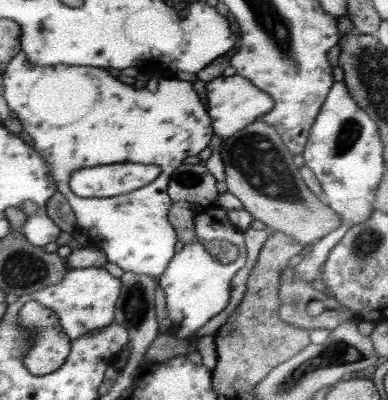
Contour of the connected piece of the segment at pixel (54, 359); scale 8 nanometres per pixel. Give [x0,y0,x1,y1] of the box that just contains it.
[22,302,71,376]

